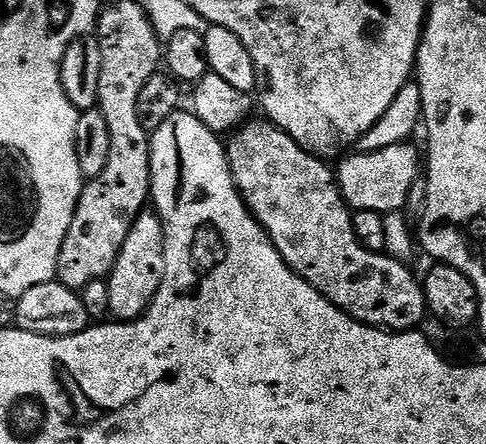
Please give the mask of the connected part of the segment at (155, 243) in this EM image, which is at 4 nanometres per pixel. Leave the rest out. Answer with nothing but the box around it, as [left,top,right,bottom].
[106,209,164,321]

